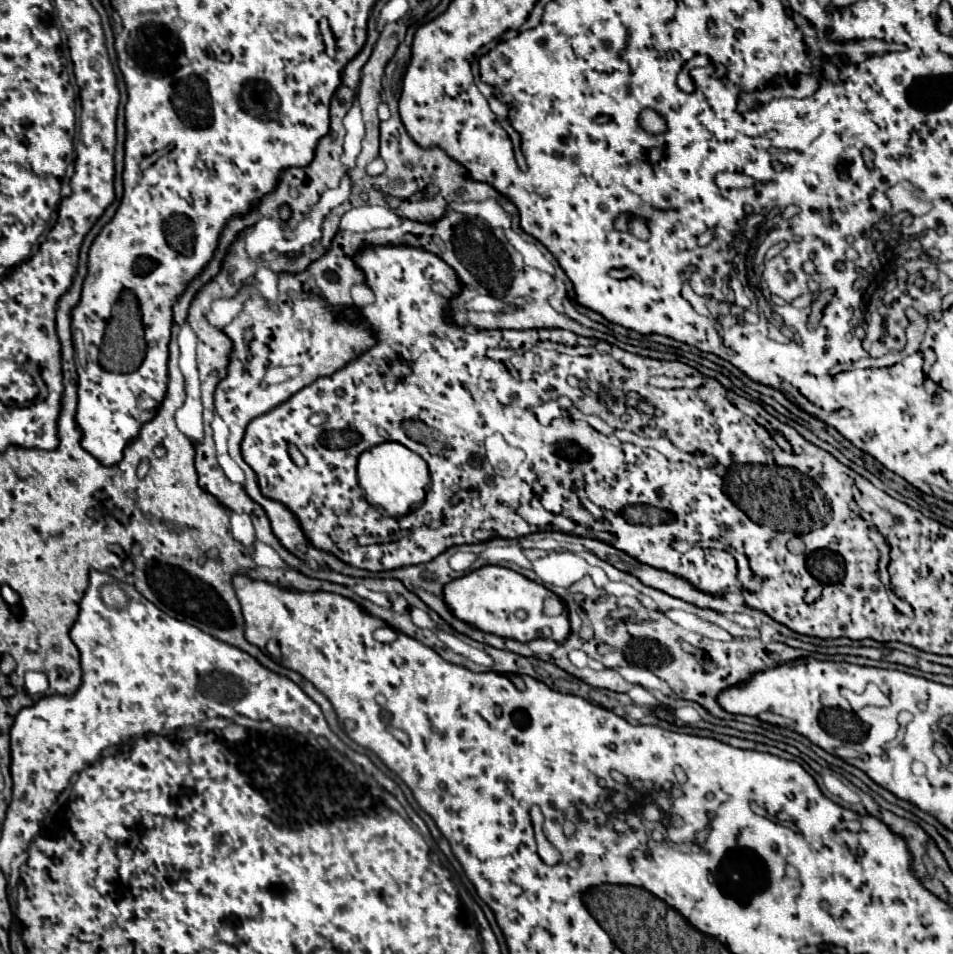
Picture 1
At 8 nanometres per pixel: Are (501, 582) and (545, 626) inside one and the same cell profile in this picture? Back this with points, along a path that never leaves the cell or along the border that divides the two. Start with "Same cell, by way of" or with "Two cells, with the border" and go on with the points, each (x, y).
Same cell, by way of (504, 592), (516, 598)

